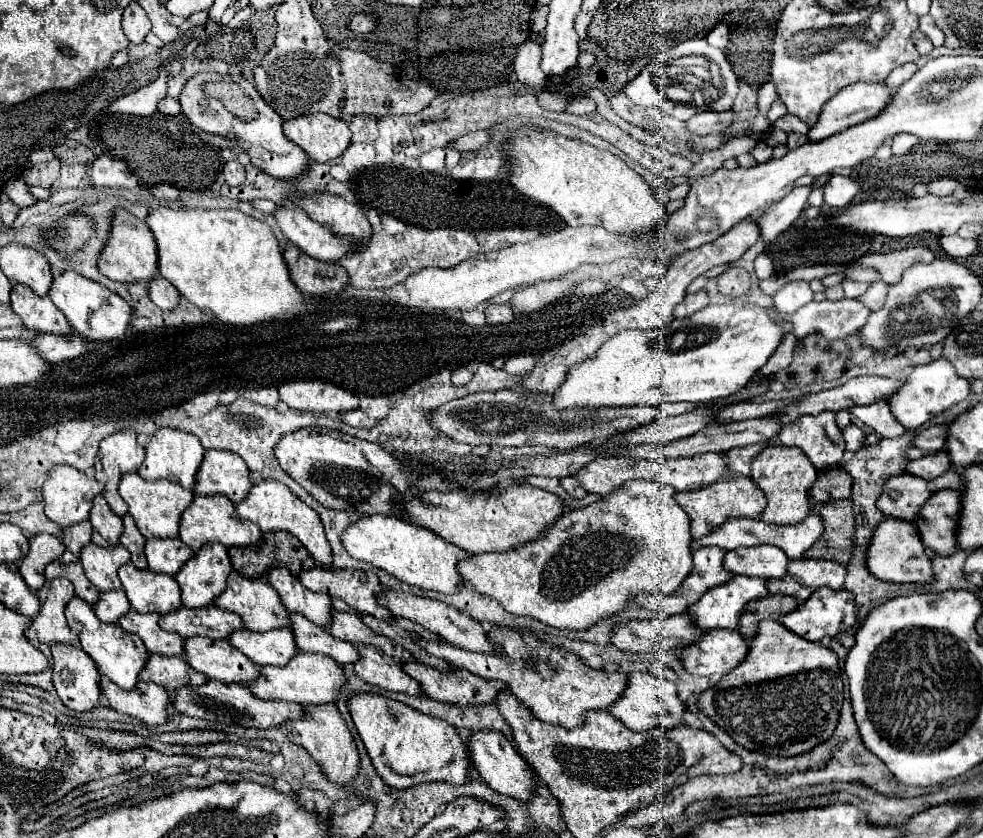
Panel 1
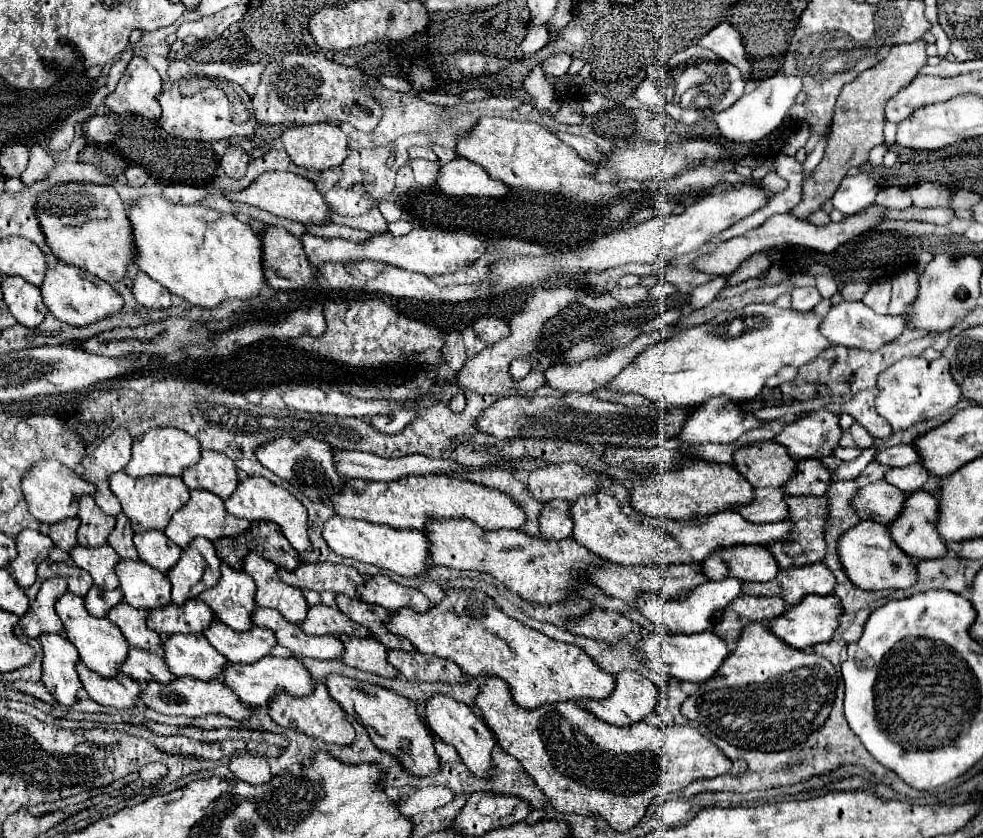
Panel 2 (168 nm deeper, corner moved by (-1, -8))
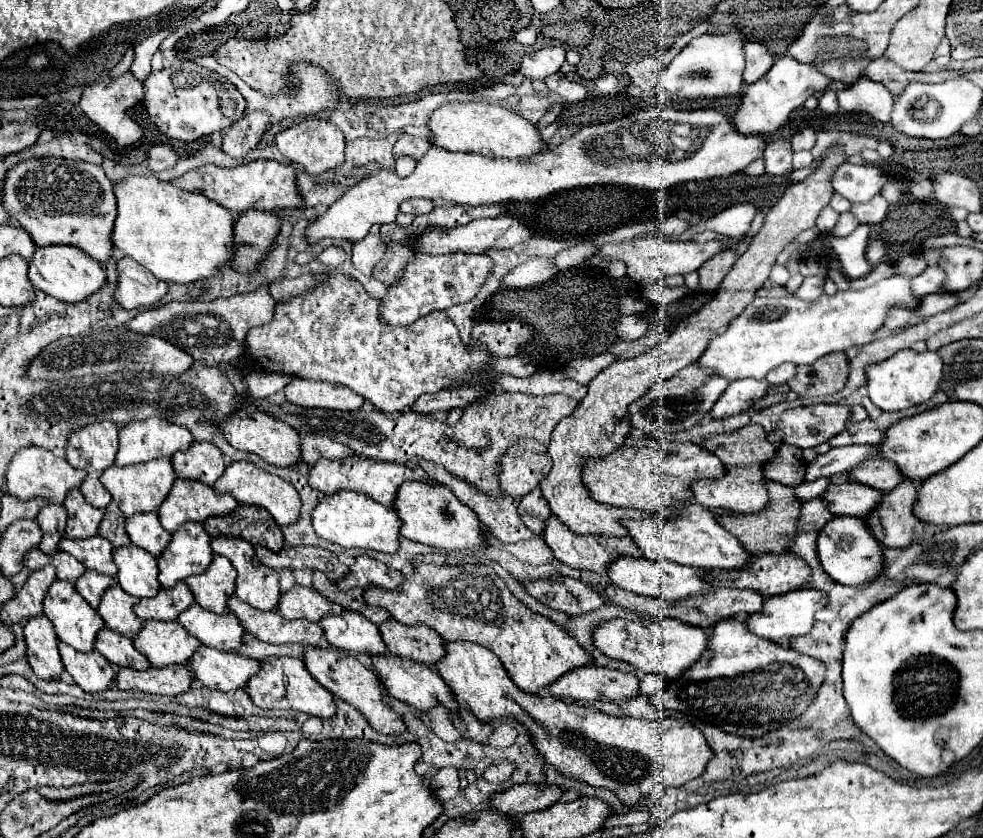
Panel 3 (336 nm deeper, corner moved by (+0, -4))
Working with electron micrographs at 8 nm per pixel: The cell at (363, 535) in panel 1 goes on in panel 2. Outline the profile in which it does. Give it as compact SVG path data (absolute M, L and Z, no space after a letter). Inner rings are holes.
M334 514L330 520L326 520L322 528L322 538L326 540L332 552L344 558L354 558L366 564L374 564L382 570L392 570L396 574L410 576L410 578L428 570L426 564L428 542L420 530L402 530L386 524L372 524L366 520L354 520Z

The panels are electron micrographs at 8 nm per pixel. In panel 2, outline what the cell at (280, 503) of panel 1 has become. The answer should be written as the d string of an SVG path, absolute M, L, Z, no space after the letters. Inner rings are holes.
M248 476L246 480L240 480L236 490L232 492L230 498L224 500L224 506L230 514L238 518L246 518L250 522L260 522L260 520L272 520L282 528L282 534L288 538L288 542L298 550L310 550L310 540L308 540L308 524L306 524L306 508L302 506L300 500L296 500L286 488L272 484L270 480L262 476Z

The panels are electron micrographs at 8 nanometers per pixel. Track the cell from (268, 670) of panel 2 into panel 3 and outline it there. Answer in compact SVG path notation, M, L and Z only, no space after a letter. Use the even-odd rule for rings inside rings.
M201 646L187 666L203 686L233 692L247 686L251 674L257 674L261 662L255 658L245 658L237 652L221 652Z

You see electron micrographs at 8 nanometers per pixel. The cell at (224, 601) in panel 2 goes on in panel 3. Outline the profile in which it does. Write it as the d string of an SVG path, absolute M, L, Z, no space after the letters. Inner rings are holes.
M215 554L211 566L199 576L189 576L185 584L193 592L199 606L209 612L227 614L227 600L235 594L235 580L237 570L233 570L231 562L225 556Z

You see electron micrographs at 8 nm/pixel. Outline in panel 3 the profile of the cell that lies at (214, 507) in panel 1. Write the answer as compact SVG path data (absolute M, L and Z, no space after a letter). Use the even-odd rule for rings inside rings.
M177 480L171 494L157 510L161 526L173 534L185 522L203 522L211 516L225 516L237 508L231 494L217 494L195 480Z

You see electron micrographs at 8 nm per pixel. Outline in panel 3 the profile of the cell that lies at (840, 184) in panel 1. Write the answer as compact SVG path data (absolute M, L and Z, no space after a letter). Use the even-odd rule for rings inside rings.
M845 162L833 174L833 190L847 198L851 204L869 202L875 194L879 194L885 182L887 176L883 170L871 164L853 166Z

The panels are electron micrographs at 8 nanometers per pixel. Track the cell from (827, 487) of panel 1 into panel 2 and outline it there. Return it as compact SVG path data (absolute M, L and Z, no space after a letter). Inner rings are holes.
M800 460L796 474L784 484L788 496L824 496L830 486L830 470L820 460Z

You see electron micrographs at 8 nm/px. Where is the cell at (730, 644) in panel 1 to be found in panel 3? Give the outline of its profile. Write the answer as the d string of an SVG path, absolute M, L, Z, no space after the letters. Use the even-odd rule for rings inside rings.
M617 618L613 622L601 624L593 632L593 640L603 654L629 662L643 672L661 674L671 680L681 678L681 674L685 674L701 658L705 646L709 646L709 634L705 630L677 618L661 618L653 622L631 622Z

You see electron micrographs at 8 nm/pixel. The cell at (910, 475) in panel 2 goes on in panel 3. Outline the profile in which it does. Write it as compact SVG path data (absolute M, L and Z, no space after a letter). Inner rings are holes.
M877 458L877 460L865 462L857 468L853 468L853 472L851 472L851 482L867 484L867 486L873 486L883 492L893 490L903 480L905 480L905 476L901 474L901 470L897 470L897 464L889 462L887 458Z

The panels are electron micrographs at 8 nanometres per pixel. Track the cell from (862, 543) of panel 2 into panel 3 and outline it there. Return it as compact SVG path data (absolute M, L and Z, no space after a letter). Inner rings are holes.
M835 516L819 532L817 552L819 552L823 570L835 582L845 584L845 586L865 586L869 582L875 582L881 576L881 572L885 570L883 546L877 542L877 538L873 538L873 532L867 530L867 522L863 518Z

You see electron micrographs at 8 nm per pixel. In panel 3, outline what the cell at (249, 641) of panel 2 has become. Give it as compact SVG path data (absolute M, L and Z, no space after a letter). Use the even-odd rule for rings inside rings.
M193 604L179 614L179 622L191 636L215 650L235 652L245 642L245 626L241 626L241 622L231 612L215 614L201 608L199 604Z

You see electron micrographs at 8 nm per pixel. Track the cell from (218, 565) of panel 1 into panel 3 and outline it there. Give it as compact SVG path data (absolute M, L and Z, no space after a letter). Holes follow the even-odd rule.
M187 522L173 534L169 546L157 560L159 582L163 588L173 588L189 576L203 574L211 562L211 538L199 522Z

